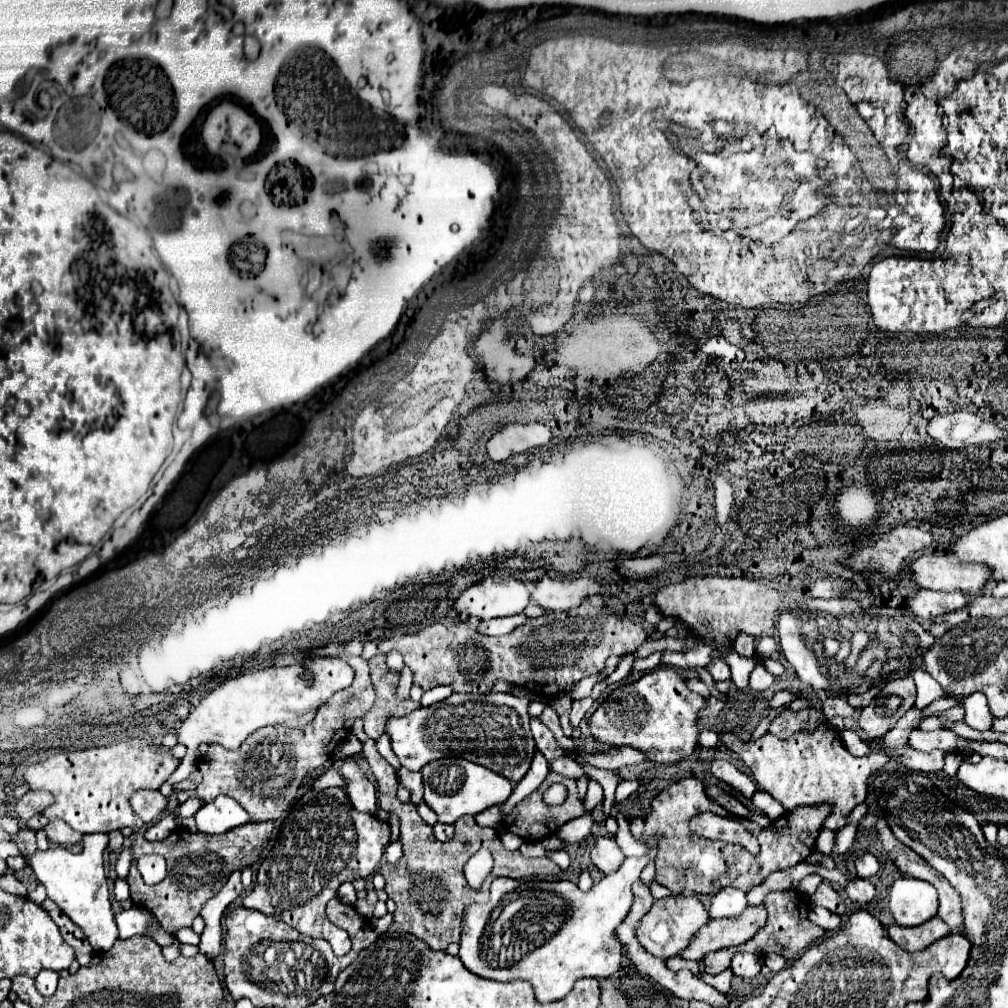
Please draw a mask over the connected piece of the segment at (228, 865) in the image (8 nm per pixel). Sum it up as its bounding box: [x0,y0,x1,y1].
[126,821,274,935]

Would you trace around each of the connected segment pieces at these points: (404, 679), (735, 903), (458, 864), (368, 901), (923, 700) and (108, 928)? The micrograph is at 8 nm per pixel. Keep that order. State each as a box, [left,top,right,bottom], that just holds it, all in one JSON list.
[[398,666,412,697],[708,887,746,919],[352,719,562,951],[356,889,378,919],[908,669,944,707],[26,833,118,949]]

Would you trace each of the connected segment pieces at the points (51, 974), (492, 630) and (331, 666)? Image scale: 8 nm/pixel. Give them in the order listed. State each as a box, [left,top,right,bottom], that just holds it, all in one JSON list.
[[36,971,59,995],[476,615,526,635],[160,659,354,797]]

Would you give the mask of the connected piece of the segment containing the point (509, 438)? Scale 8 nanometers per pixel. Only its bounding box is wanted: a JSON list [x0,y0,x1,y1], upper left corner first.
[486,423,550,463]

